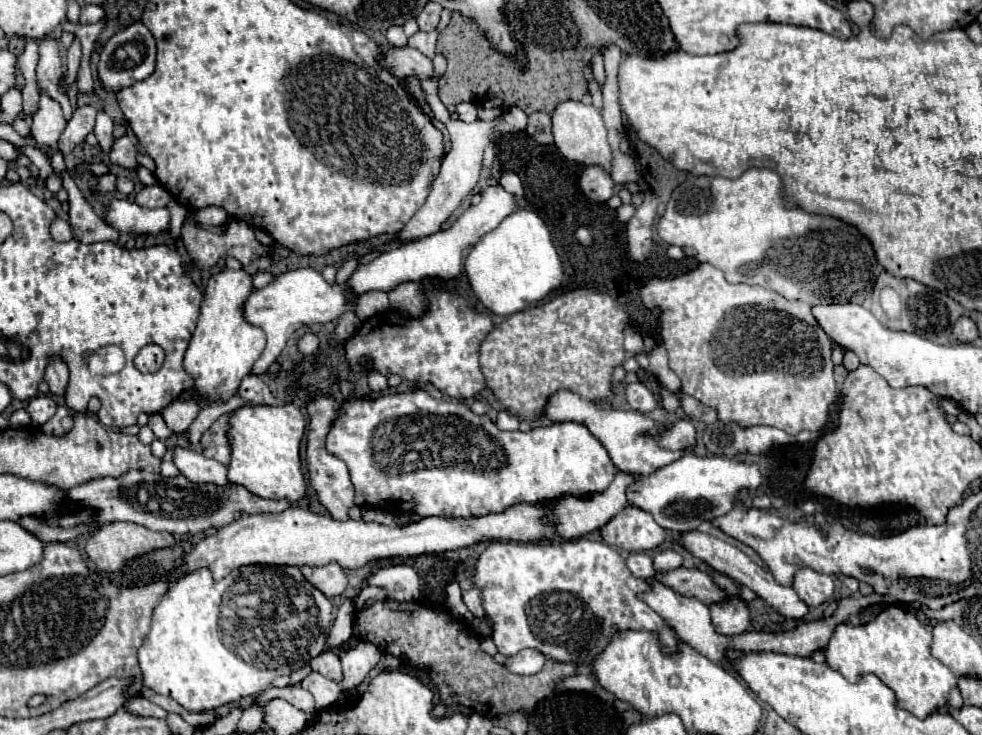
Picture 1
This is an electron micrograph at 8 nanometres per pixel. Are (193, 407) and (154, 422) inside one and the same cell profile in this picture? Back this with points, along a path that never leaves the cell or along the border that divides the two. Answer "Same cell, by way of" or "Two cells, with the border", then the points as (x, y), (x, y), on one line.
Two cells, with the border (161, 413), (166, 424), (175, 433), (175, 435)

